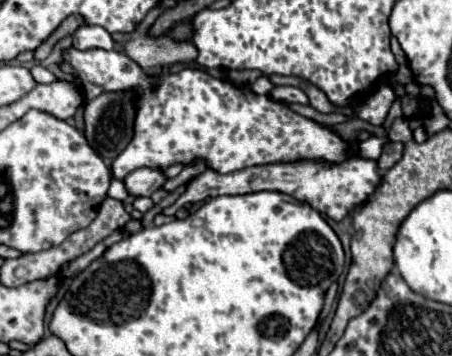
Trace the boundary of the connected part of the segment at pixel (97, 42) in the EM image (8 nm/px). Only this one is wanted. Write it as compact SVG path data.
M83 25L73 33L73 47L79 51L87 51L87 49L111 51L115 49L115 41L103 27Z

